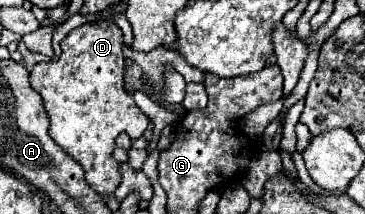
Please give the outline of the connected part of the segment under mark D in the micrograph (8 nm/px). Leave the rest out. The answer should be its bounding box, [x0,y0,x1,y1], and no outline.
[31,21,149,195]

